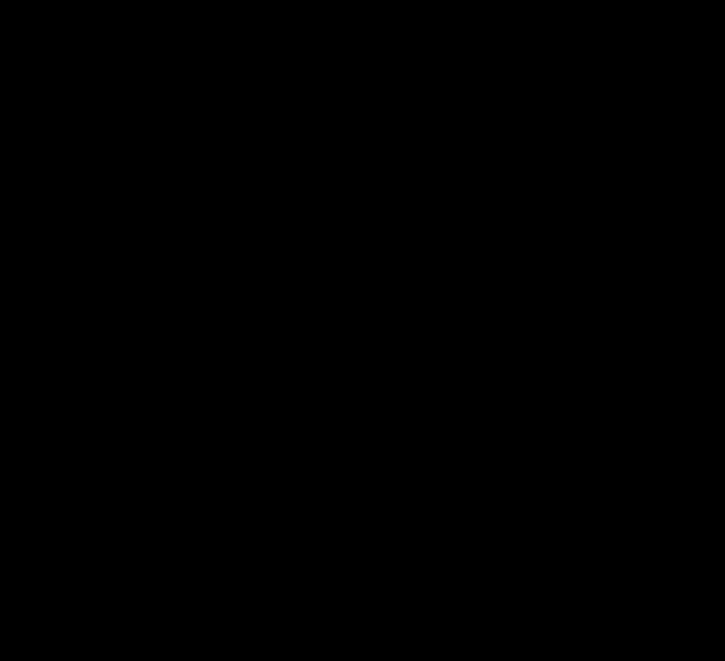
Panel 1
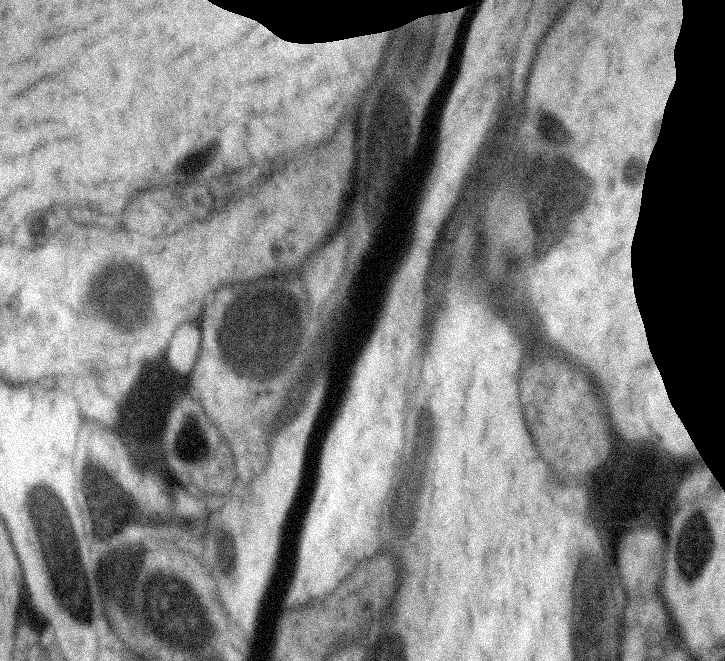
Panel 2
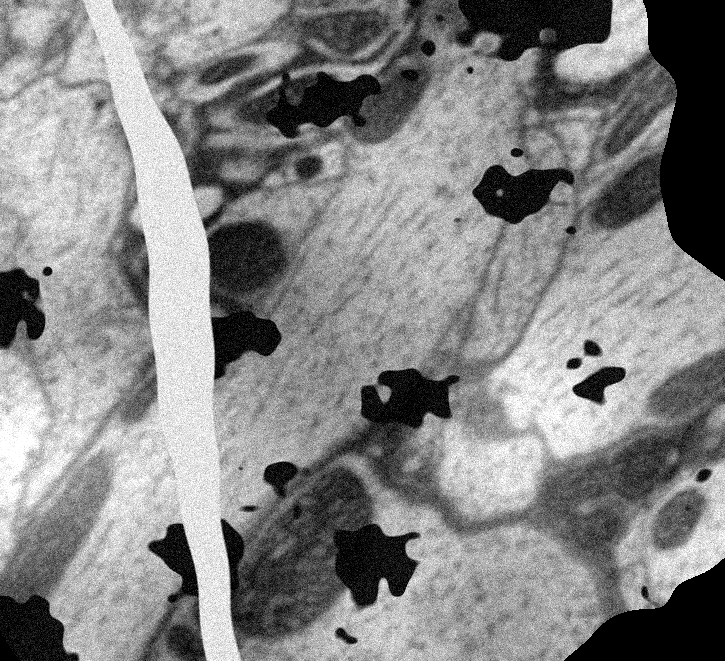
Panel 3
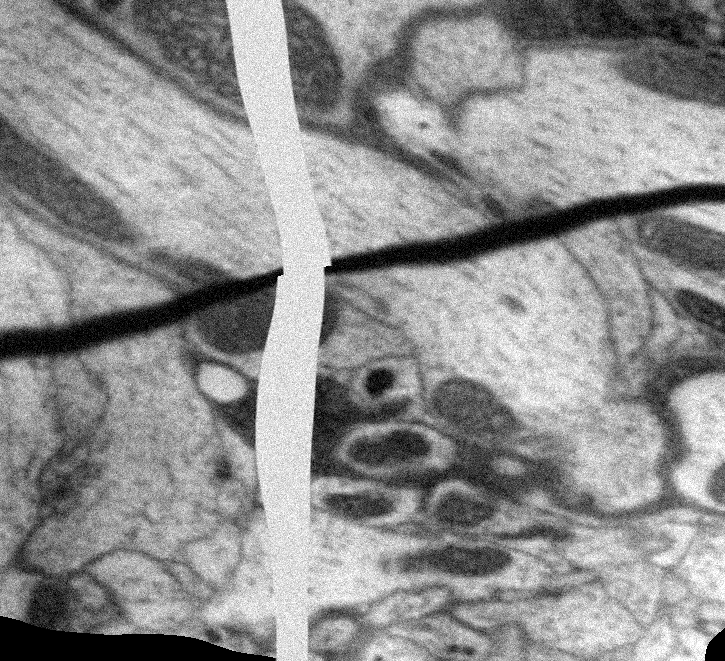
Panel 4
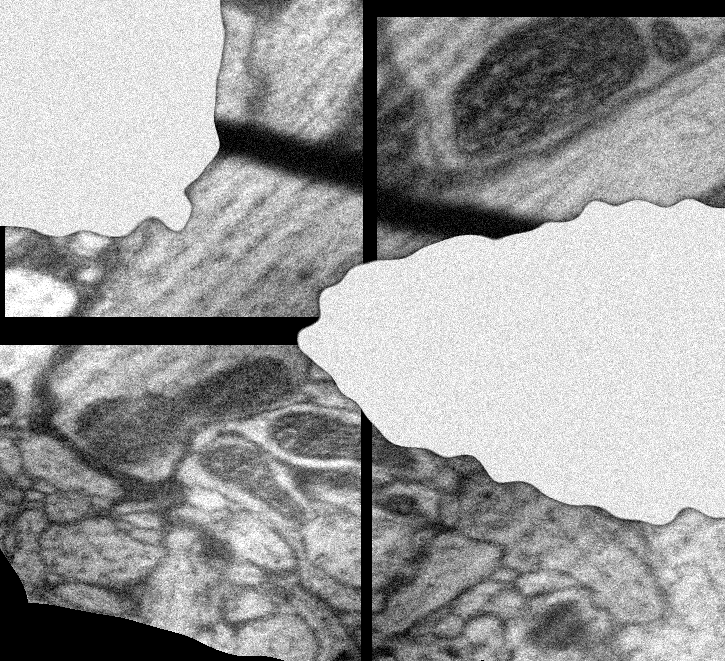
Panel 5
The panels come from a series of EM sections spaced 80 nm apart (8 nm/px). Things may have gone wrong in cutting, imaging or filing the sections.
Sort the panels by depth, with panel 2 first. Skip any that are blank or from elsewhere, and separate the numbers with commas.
2, 4, 3, 5

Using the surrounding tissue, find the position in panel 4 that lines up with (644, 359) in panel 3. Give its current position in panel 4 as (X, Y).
(657, 126)

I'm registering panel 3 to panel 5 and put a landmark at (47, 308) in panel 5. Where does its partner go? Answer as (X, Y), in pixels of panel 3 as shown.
(586, 50)

